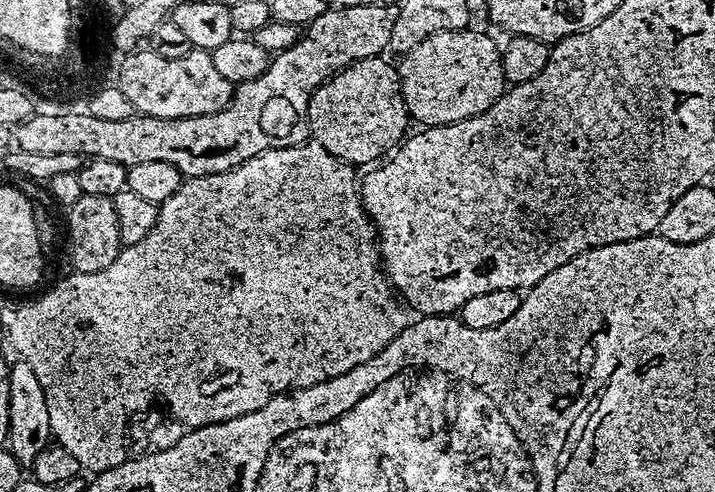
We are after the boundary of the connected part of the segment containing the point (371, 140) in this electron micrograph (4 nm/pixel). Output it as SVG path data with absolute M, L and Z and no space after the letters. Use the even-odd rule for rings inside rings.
M383 55L371 56L346 66L322 86L318 86L308 103L311 139L326 146L326 150L330 150L334 158L342 158L353 166L375 165L381 158L387 157L405 139L409 131L410 117L408 108L404 105L404 95L400 93L400 73L395 63L387 64L384 59Z

